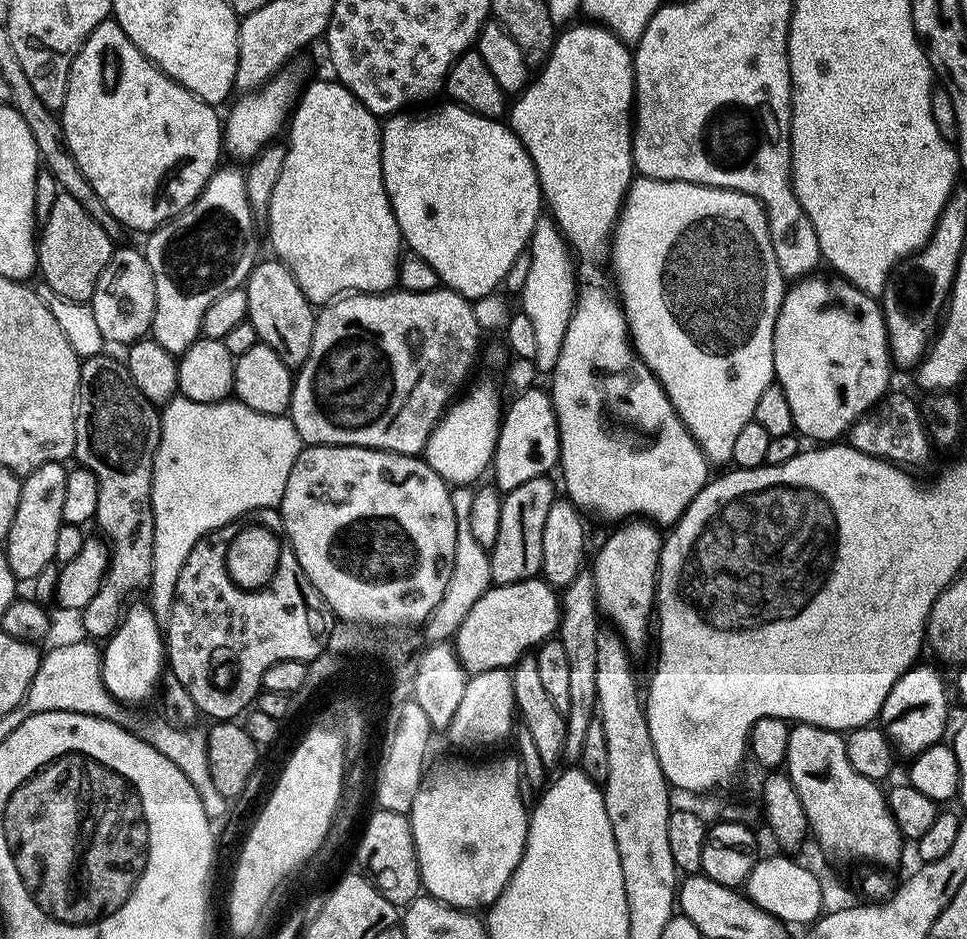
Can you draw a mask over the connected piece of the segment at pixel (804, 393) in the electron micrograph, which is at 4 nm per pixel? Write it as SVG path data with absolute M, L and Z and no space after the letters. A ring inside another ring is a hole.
M813 274L799 282L793 283L787 289L784 297L784 305L780 311L780 317L776 323L776 333L774 334L774 366L776 367L775 383L785 392L789 399L790 411L793 414L795 431L802 434L808 440L816 440L817 445L831 446L843 441L866 413L872 411L877 404L881 403L889 395L888 387L892 384L892 350L888 346L888 331L884 322L884 309L873 297L867 296L862 290L858 290L854 285L846 280L831 278L823 280L820 274Z

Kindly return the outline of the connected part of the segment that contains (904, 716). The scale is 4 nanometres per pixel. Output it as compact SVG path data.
M917 666L903 676L894 690L890 690L890 698L886 698L886 706L880 711L879 723L886 729L889 742L901 757L915 758L949 735L948 708L950 712L949 681L947 684L936 668Z

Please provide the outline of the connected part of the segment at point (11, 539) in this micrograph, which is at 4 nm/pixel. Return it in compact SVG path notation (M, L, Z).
M62 464L42 466L42 470L32 472L23 481L22 498L18 502L18 514L6 541L8 565L17 581L35 582L46 570L46 566L56 564L58 550L58 530L65 526L62 506L66 506L66 482L69 469Z

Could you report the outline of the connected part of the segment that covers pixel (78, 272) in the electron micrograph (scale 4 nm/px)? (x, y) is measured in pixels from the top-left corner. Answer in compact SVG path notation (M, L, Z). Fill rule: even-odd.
M61 193L38 240L38 268L49 288L60 298L91 303L99 280L116 251L114 240L70 194Z

